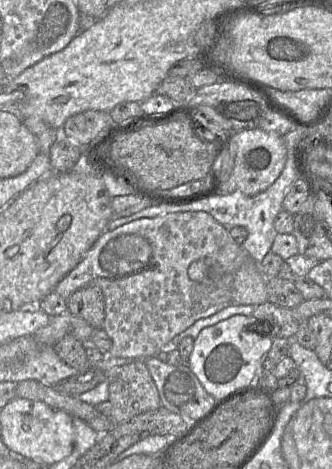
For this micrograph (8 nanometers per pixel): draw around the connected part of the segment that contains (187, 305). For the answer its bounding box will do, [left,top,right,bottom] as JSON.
[54,212,249,359]

